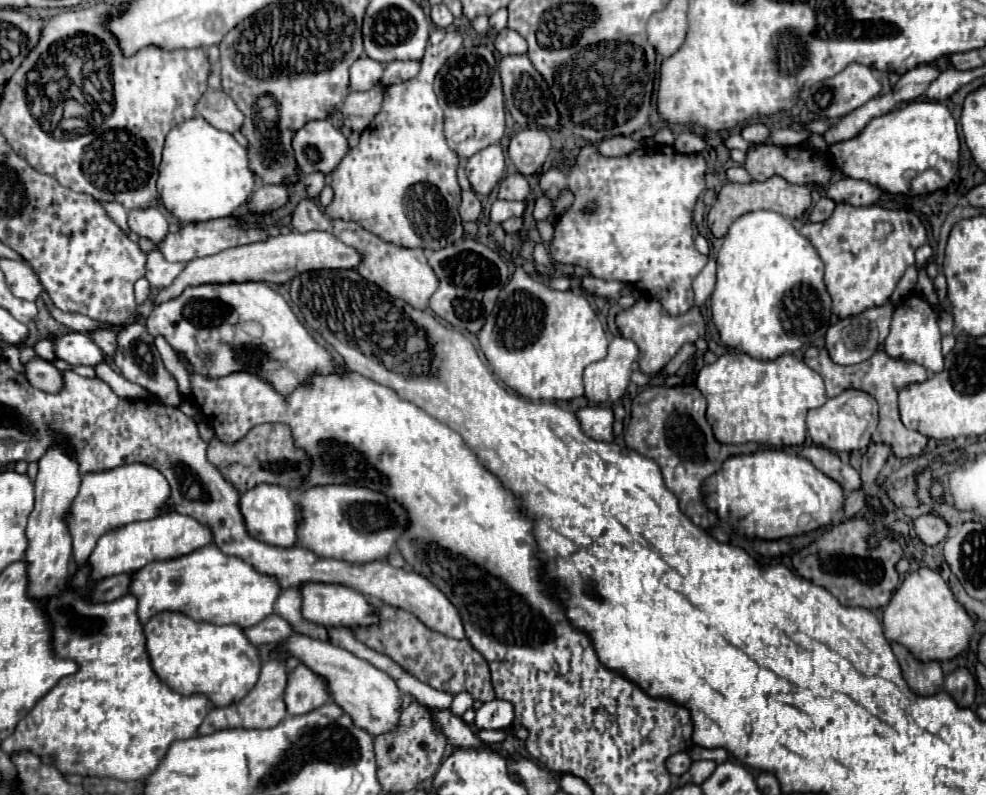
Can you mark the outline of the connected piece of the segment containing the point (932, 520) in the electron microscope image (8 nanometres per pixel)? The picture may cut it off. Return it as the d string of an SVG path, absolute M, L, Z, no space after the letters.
M919 515L913 519L913 527L917 537L927 545L937 545L947 537L947 523L935 515Z

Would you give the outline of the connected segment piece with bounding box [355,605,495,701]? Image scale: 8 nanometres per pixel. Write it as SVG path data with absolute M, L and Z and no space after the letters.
M383 605L377 609L379 609L379 617L383 617L379 625L371 625L371 629L355 629L355 637L361 643L391 657L405 671L415 675L419 681L431 685L433 689L439 689L451 695L467 691L469 695L473 695L473 699L481 699L481 701L495 699L487 661L477 649L473 649L473 645L467 639L457 641L433 629L427 629L413 613L407 613L403 609L395 609L389 605Z

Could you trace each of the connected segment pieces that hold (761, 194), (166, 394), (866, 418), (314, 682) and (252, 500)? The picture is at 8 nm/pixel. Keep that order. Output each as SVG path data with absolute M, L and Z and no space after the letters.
M771 177L763 183L759 181L751 181L751 183L725 183L713 203L713 207L709 209L709 215L707 215L707 223L709 223L709 229L715 237L723 237L729 229L729 225L741 217L743 213L749 213L749 211L757 211L757 209L769 209L769 211L777 211L789 219L795 219L795 217L801 217L807 209L811 207L811 193L805 185L793 185L793 183L787 183L783 177Z
M131 323L127 325L125 331L121 331L117 335L117 355L115 355L115 363L117 367L121 369L121 373L125 375L125 379L145 387L147 391L151 391L153 395L157 395L165 405L173 405L173 407L179 407L181 403L181 395L177 391L177 381L175 377L165 369L163 361L161 361L161 355L153 343L153 337L147 333L147 327L141 325L141 323Z
M847 389L841 395L829 399L823 407L811 409L807 415L807 431L815 445L823 445L831 451L861 451L871 443L871 435L877 429L879 413L877 401L865 391Z
M297 665L297 669L289 673L285 693L285 705L289 715L309 713L325 705L329 699L331 693L327 689L327 681L321 675L313 673L307 665Z
M257 485L255 489L241 495L243 519L247 521L247 531L251 537L265 541L277 547L293 547L297 545L297 527L301 523L301 507L293 499L291 491L279 485Z

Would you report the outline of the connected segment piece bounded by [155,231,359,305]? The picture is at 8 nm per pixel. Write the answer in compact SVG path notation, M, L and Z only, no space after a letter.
M309 231L309 233L287 233L269 237L267 241L231 247L219 251L209 257L191 259L185 269L177 275L177 279L161 289L155 297L155 305L167 303L177 299L187 287L197 285L227 285L227 283L249 283L249 281L269 281L269 283L289 283L293 277L305 271L319 271L319 269L353 269L359 263L359 253L353 247L347 247L337 237L325 231Z

